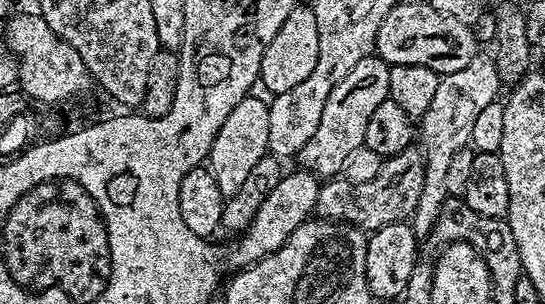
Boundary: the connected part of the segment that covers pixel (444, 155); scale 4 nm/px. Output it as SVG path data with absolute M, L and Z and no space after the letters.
M477 54L473 62L465 66L465 70L440 75L437 95L433 97L429 110L425 110L417 128L421 140L423 136L422 147L425 149L425 190L421 192L421 202L417 202L417 210L413 217L416 236L426 237L426 232L428 235L434 229L439 211L443 209L443 204L448 198L445 190L445 173L449 171L449 161L453 159L453 154L457 154L457 150L470 145L477 117L481 115L481 110L485 110L485 106L500 99L499 91L499 74L490 55Z

